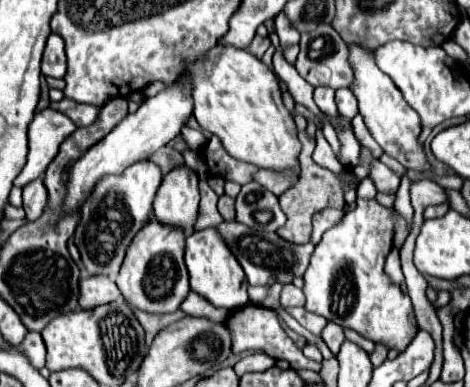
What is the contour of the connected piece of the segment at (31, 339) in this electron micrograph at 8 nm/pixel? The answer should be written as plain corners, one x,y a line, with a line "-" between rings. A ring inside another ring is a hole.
27,332
25,340
17,346
17,350
21,350
27,356
33,368
41,370
45,366
45,344
39,332

